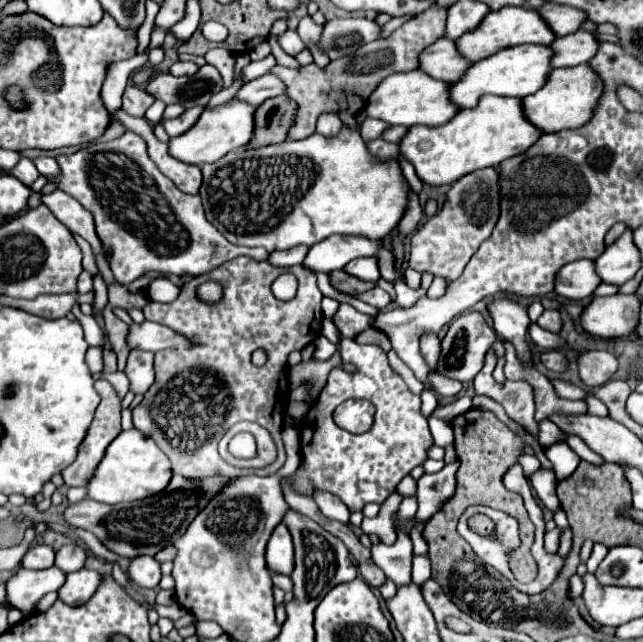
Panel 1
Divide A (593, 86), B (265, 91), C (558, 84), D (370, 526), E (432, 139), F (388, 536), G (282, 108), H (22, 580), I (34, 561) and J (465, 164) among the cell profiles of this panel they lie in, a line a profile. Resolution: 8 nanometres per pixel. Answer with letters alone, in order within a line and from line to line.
A C
B
D F
E J
G
H
I

